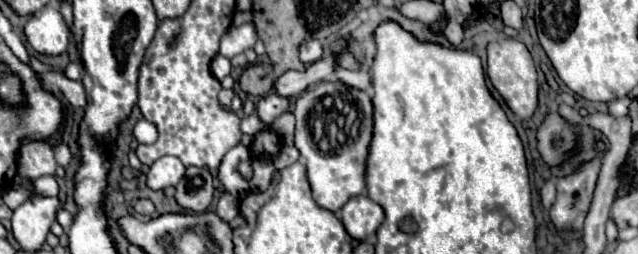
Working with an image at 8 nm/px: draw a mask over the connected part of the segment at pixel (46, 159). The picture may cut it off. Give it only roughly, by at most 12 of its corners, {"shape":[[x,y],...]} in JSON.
{"shape":[[24,138],[18,174],[36,180],[54,174],[56,160],[44,140]]}

